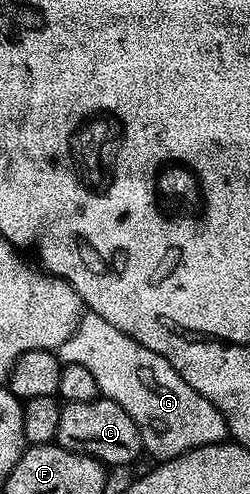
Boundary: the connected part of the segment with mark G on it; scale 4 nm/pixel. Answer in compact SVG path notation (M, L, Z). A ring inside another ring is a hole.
M82 313L75 332L63 340L55 353L62 363L83 364L95 376L98 391L135 420L144 453L154 454L154 459L174 458L230 437L229 425L215 403L195 392L163 356L143 348L131 336L119 332L115 324L107 324L103 316Z

